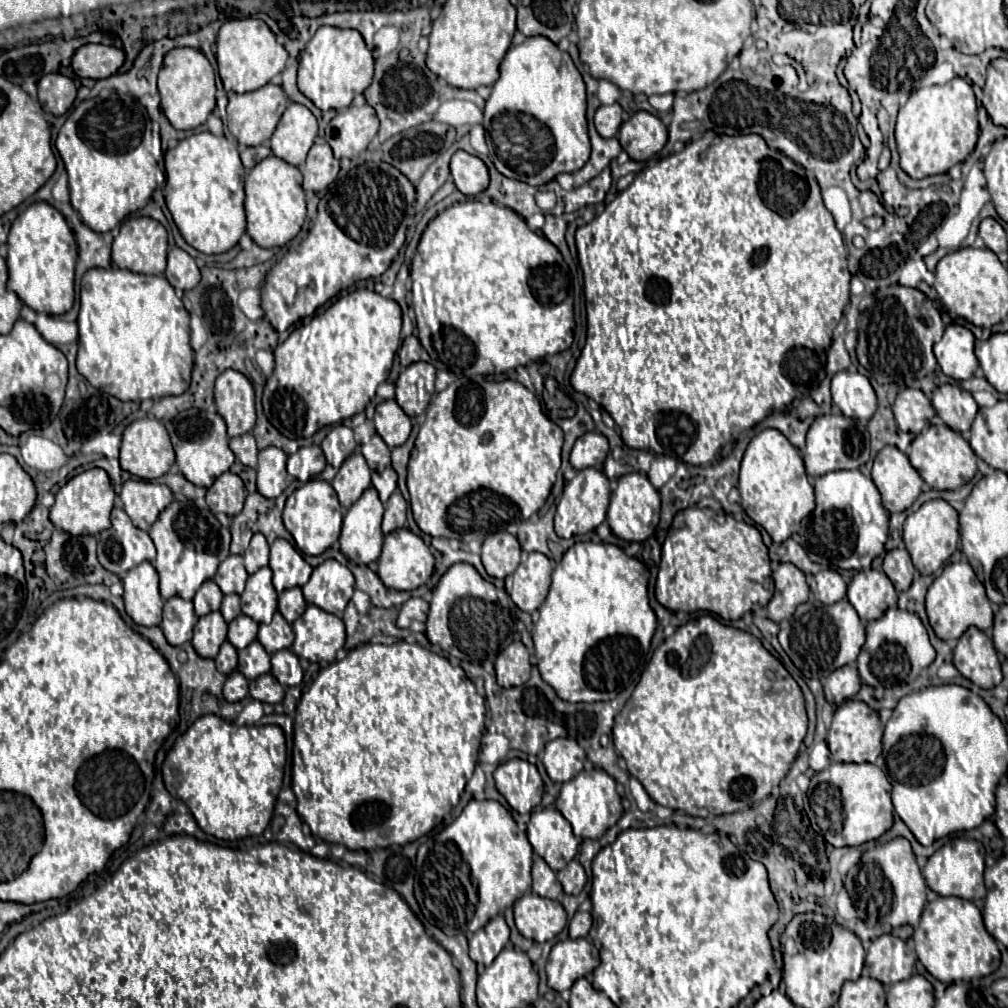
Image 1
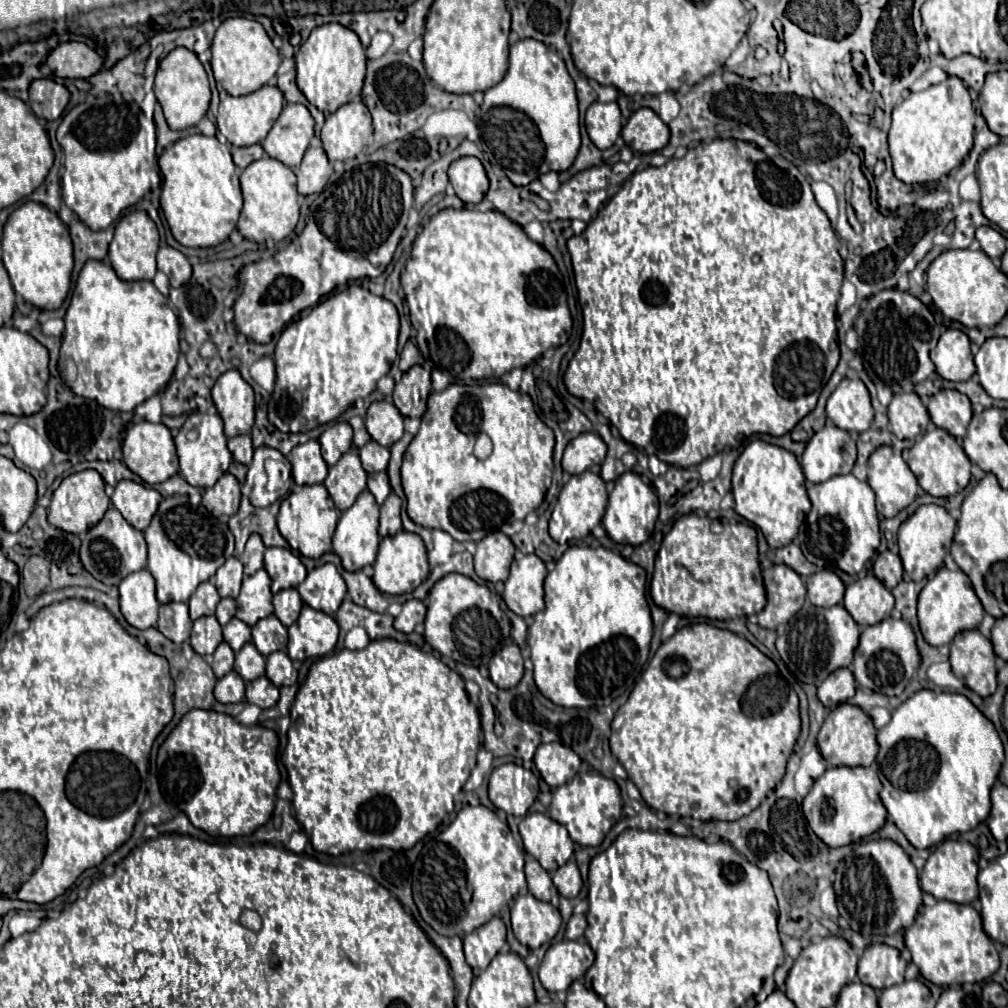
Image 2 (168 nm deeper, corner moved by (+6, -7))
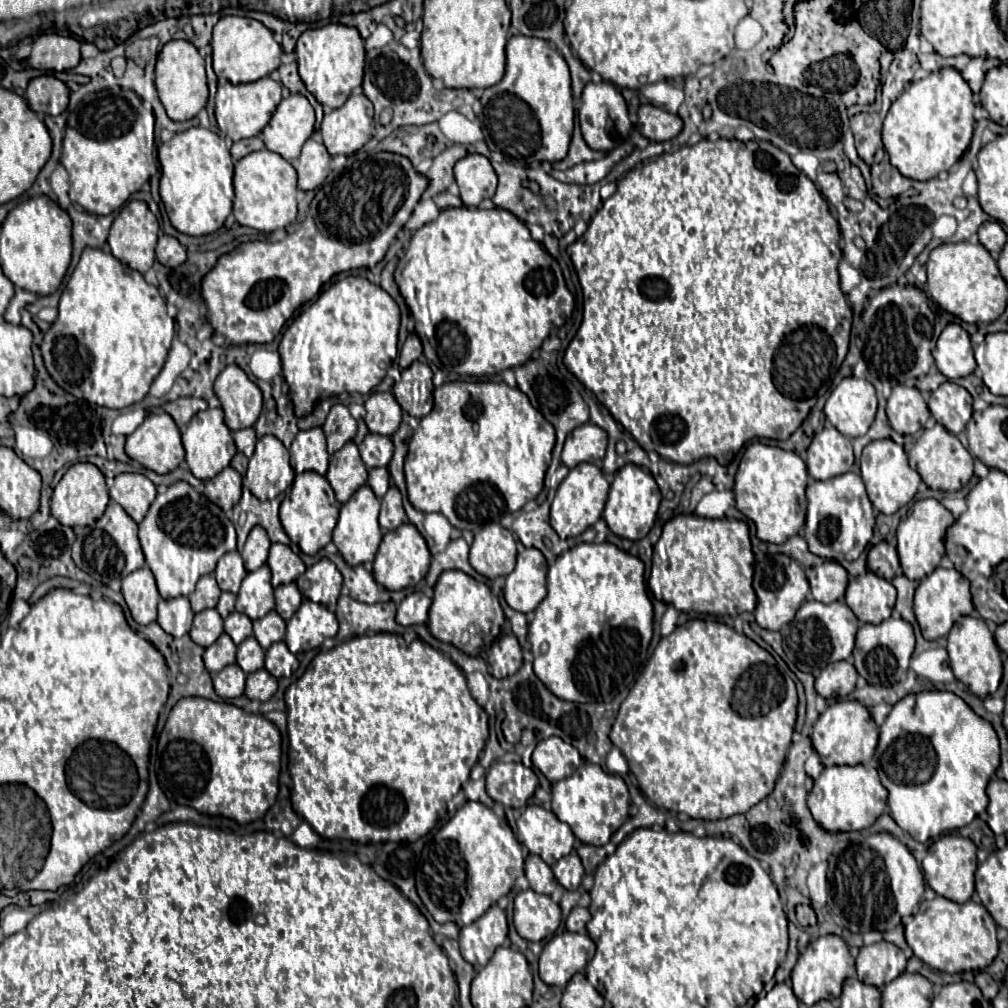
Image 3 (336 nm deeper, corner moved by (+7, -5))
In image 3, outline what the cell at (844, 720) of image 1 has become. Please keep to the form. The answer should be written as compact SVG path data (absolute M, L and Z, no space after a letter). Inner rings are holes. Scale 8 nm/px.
M837 701L829 705L813 725L811 743L823 759L823 765L859 765L873 759L879 739L879 727L875 725L869 709L859 701Z

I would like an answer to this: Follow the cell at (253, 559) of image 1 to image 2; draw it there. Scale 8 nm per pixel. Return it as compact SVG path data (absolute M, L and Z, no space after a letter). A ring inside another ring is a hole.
M256 533L250 535L250 539L246 543L246 549L244 549L242 557L240 557L240 561L244 565L244 575L254 575L262 567L264 551L266 551L266 547L264 547L260 535L256 535Z

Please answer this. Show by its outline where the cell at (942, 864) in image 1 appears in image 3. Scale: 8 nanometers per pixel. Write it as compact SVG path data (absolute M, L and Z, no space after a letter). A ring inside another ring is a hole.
M943 835L939 837L927 851L925 859L921 861L923 865L923 873L925 873L925 881L929 883L929 887L941 895L947 897L955 903L965 903L971 899L975 885L973 885L973 875L977 869L977 847L971 839L965 839L961 835Z

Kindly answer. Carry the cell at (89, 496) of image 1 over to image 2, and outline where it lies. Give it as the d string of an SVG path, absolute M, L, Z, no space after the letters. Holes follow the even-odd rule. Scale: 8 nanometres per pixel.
M94 469L72 473L52 493L52 503L48 507L48 523L54 525L56 529L66 531L66 533L80 535L80 533L92 529L94 525L100 523L100 519L104 517L108 505L110 505L110 499L104 491L104 481Z

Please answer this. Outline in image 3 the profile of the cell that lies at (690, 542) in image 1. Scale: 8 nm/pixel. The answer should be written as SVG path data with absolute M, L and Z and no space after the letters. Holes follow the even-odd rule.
M677 515L663 525L660 539L654 546L652 568L647 579L653 597L665 601L679 611L697 611L709 615L737 615L753 612L757 597L753 591L753 551L749 527L745 521L703 519L695 515Z

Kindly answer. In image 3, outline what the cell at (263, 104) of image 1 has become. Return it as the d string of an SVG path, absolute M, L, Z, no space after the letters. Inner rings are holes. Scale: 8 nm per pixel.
M263 77L251 83L221 83L215 95L215 117L217 123L221 127L221 131L225 131L225 135L231 141L239 141L239 139L247 139L247 137L255 137L263 131L263 127L269 123L275 107L281 101L281 89L283 85L273 81L271 77Z

